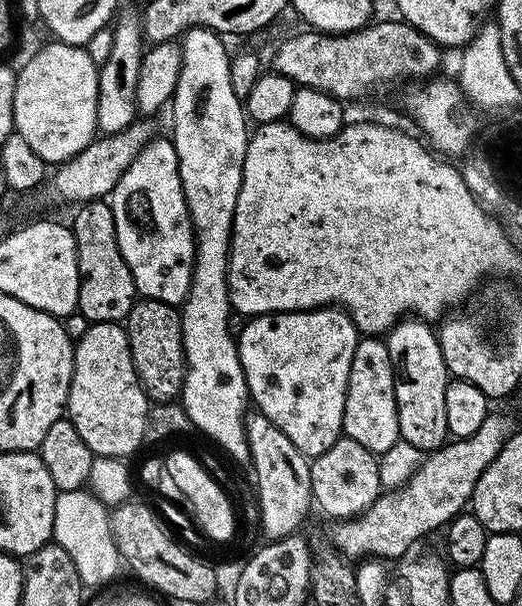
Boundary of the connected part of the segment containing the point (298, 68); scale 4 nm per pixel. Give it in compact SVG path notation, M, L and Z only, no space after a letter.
M367 25L362 28L361 31L352 31L349 33L327 33L324 31L316 31L313 29L302 29L302 32L299 35L290 35L278 48L274 51L274 67L273 70L279 75L288 75L291 76L295 84L302 85L307 82L306 75L322 75L322 80L320 80L320 86L323 91L327 91L333 99L339 101L354 101L359 97L365 96L362 95L378 78L382 79L394 79L398 75L398 67L402 71L407 71L410 75L422 75L418 77L426 77L431 74L430 71L430 62L434 59L434 51L436 52L436 44L432 40L426 38L425 35L420 34L416 30L406 29L406 32L398 39L398 31L394 27L374 27L375 25Z

